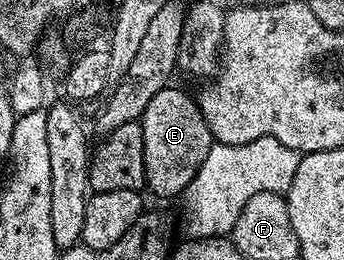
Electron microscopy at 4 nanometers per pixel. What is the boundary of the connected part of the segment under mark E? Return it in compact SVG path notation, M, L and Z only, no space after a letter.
M168 87L149 99L141 118L145 141L145 185L159 197L175 197L184 192L197 175L205 155L209 155L213 138L194 96Z

